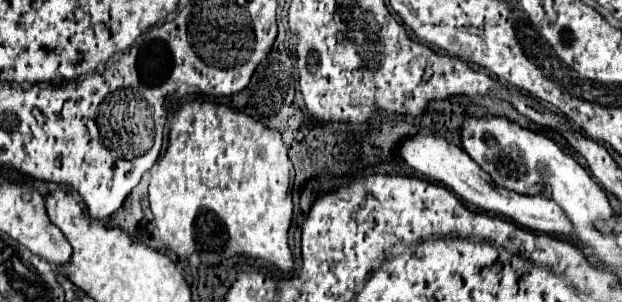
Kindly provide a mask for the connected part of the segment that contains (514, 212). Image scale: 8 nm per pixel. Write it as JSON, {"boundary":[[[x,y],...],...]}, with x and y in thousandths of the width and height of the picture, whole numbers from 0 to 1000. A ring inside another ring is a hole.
{"boundary":[[[699,447],[661,454],[661,460],[645,474],[641,513],[651,526],[654,546],[661,546],[664,560],[677,566],[680,579],[719,613],[744,666],[760,672],[764,685],[770,685],[777,699],[812,712],[825,738],[844,752],[844,758],[863,765],[863,772],[879,772],[879,778],[889,778],[889,772],[915,778],[915,772],[921,772],[918,732],[908,719],[902,685],[895,672],[889,672],[889,659],[876,659],[870,646],[863,646],[863,652],[834,646],[828,632],[818,632],[818,626],[793,606],[793,593],[744,493],[738,493],[728,474],[719,474],[709,454],[699,454]]]}

